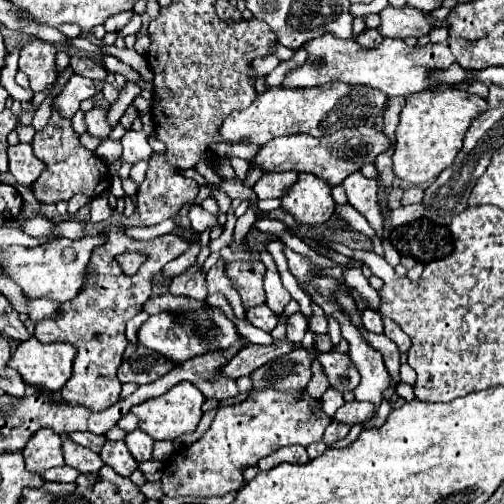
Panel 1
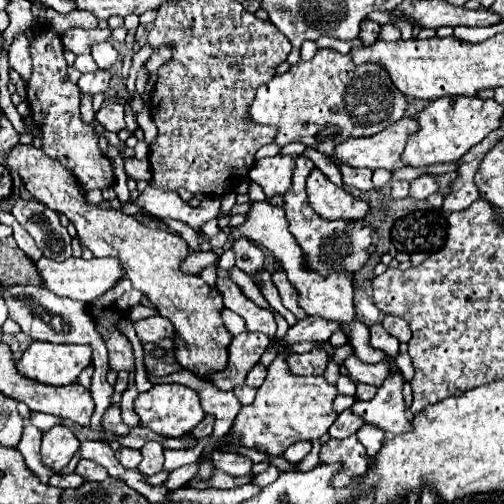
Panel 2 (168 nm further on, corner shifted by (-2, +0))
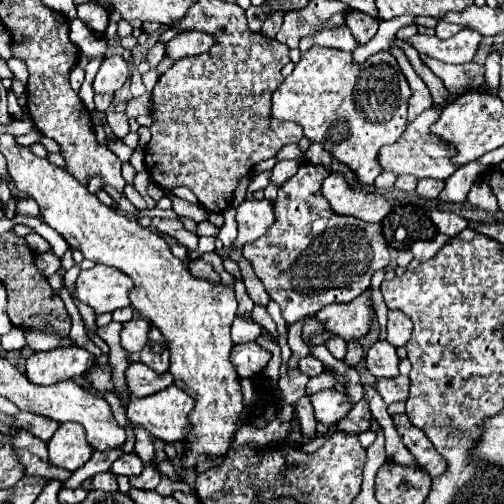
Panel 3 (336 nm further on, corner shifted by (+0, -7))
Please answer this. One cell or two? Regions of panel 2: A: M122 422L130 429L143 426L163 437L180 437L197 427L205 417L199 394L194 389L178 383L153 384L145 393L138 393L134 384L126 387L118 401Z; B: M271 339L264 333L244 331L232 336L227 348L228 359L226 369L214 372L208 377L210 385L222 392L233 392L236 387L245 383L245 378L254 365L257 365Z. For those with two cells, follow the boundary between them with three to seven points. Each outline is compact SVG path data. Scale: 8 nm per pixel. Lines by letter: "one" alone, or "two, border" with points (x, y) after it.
A: two, border (139, 393), (134, 399), (133, 409), (140, 425)
B: one

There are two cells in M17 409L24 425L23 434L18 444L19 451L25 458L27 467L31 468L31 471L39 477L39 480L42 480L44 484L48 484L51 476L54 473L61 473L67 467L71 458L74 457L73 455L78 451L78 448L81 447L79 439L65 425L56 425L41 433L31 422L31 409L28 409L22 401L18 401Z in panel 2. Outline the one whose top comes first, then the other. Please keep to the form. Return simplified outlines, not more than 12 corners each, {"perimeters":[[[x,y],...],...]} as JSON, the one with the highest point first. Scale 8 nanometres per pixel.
{"perimeters":[[[22,401],[17,409],[23,421],[18,448],[27,467],[48,484],[54,471],[40,456],[42,433],[31,422],[31,409]],[[65,425],[42,433],[44,467],[61,473],[81,447]]]}

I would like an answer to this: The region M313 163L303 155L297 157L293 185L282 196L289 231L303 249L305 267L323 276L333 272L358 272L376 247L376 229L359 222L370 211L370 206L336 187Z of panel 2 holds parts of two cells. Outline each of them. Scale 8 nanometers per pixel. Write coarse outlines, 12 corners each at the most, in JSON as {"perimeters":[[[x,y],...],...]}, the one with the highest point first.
{"perimeters":[[[297,157],[282,196],[305,267],[323,276],[358,272],[377,231],[359,220],[326,221],[307,200],[315,168]],[[317,167],[307,176],[312,210],[326,221],[359,220],[367,202]]]}

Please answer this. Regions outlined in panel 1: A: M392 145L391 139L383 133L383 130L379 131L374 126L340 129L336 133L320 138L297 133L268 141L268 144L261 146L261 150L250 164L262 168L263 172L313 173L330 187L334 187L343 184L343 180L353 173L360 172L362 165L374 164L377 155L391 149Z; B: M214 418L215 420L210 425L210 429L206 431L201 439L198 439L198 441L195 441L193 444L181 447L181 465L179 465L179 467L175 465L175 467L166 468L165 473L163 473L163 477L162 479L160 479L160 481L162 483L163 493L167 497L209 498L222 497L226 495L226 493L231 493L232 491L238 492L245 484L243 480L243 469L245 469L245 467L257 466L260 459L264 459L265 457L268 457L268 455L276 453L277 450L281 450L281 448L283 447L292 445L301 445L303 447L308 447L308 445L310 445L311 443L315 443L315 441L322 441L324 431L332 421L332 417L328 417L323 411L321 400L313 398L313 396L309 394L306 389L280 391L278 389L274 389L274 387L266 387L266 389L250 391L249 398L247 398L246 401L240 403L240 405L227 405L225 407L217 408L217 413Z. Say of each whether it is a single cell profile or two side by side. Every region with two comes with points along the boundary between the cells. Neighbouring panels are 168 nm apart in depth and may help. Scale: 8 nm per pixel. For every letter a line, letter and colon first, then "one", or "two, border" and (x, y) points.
A: one
B: one

